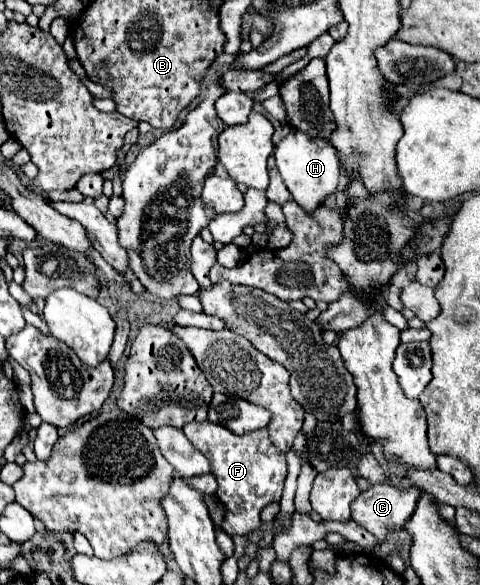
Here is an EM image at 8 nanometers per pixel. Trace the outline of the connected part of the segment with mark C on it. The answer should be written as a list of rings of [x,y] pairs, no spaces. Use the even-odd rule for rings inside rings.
[[[388,482],[374,484],[352,502],[352,520],[374,534],[376,540],[384,540],[388,528],[406,528],[418,498],[418,488],[402,492]]]

